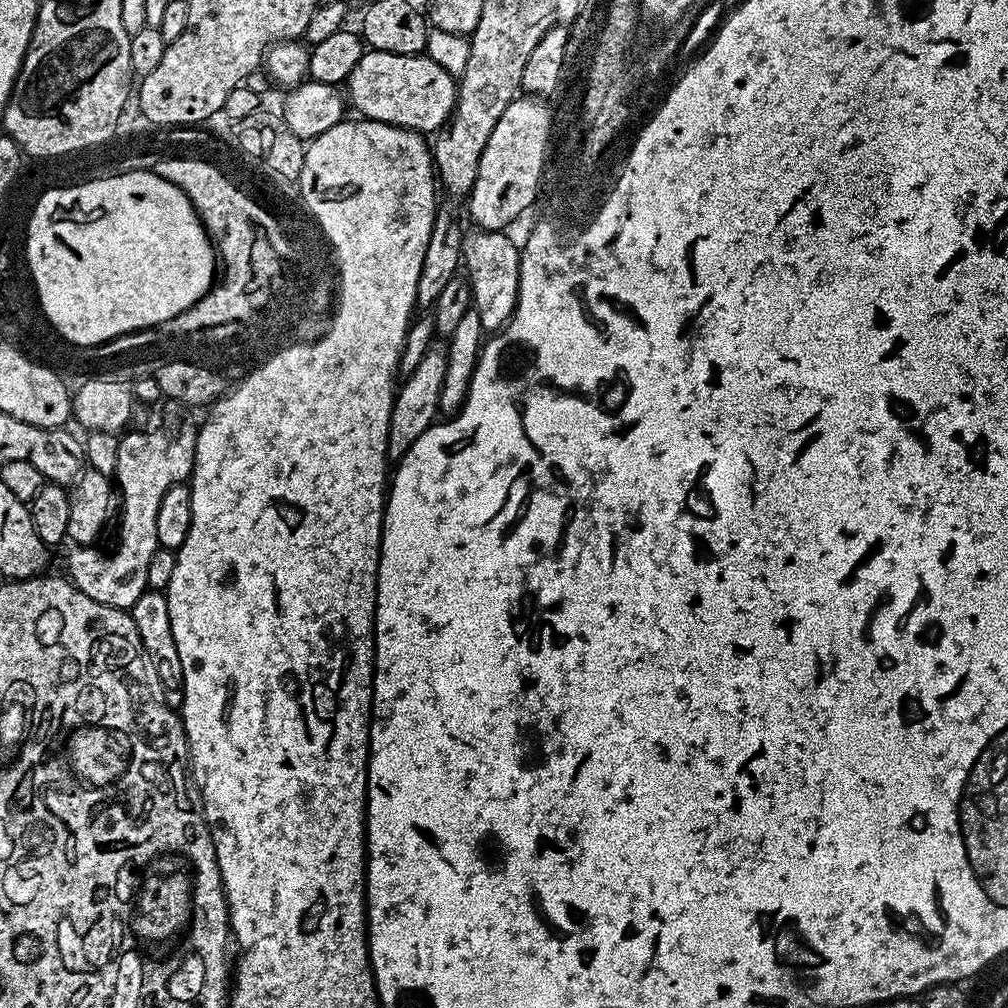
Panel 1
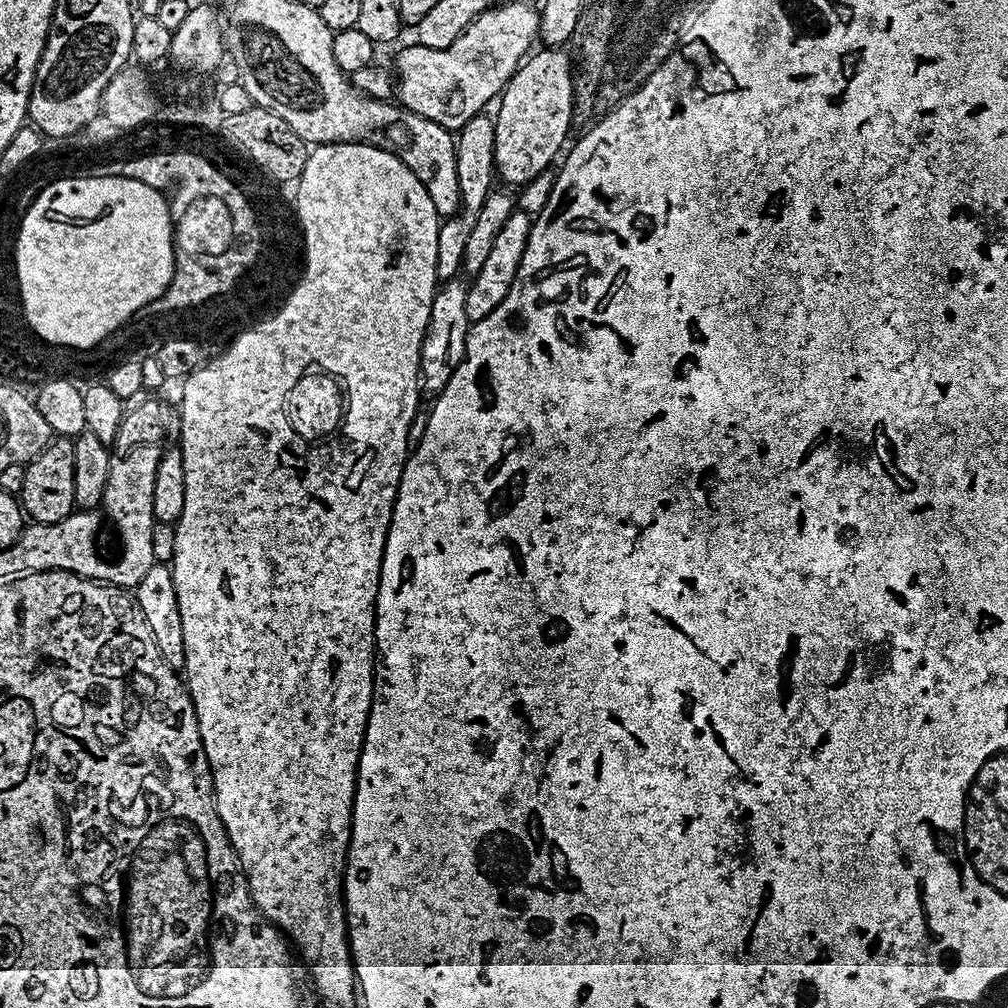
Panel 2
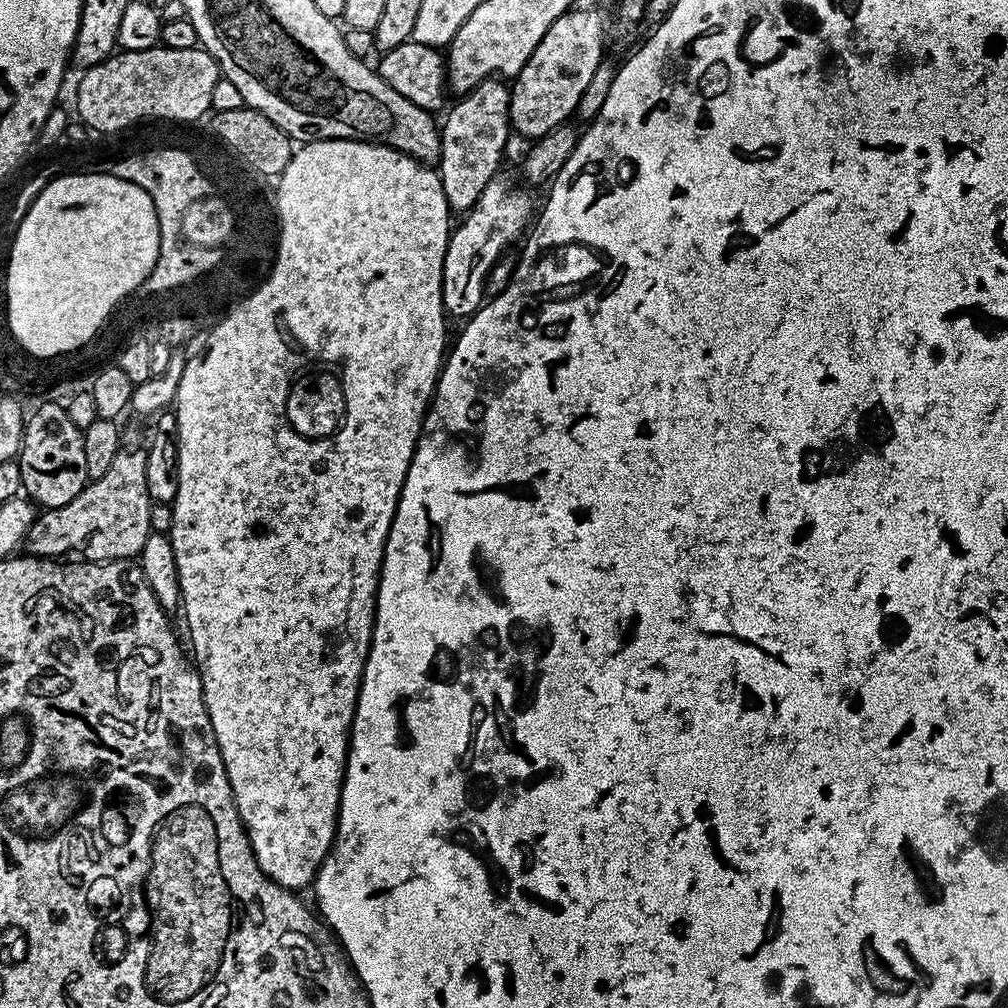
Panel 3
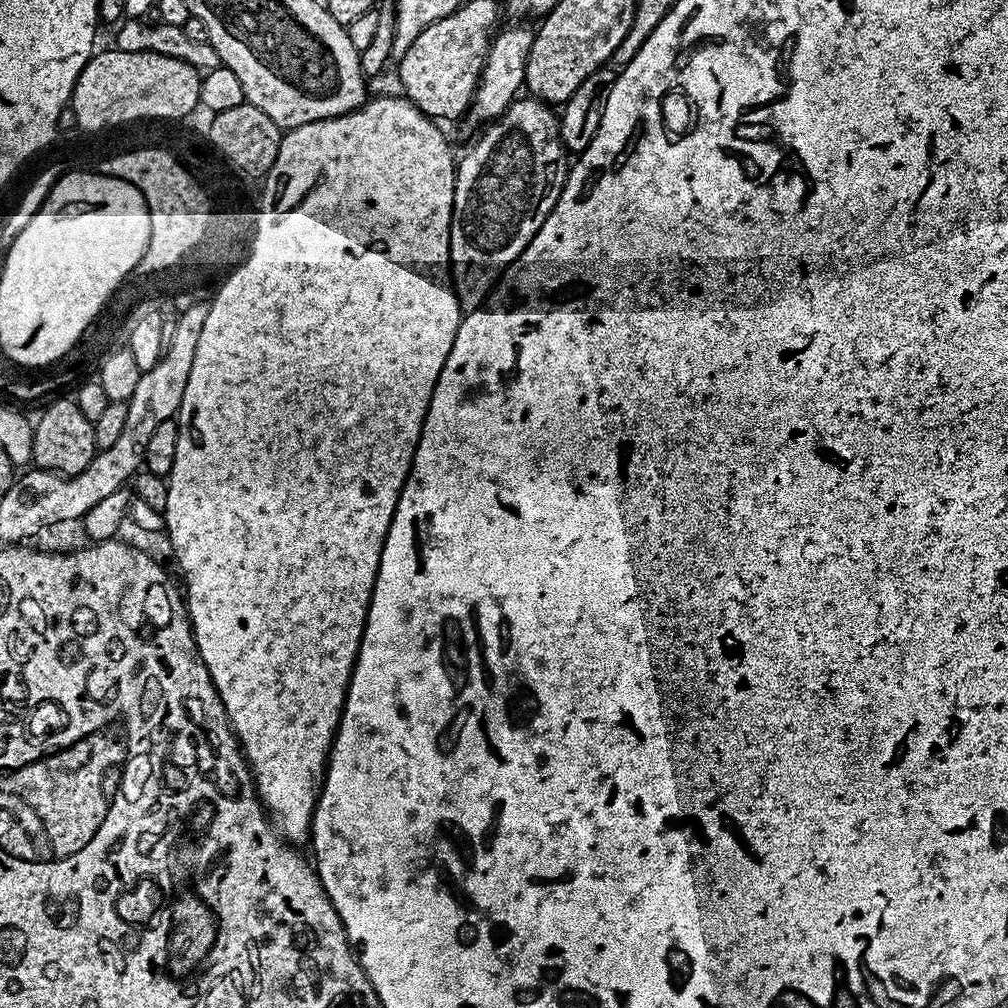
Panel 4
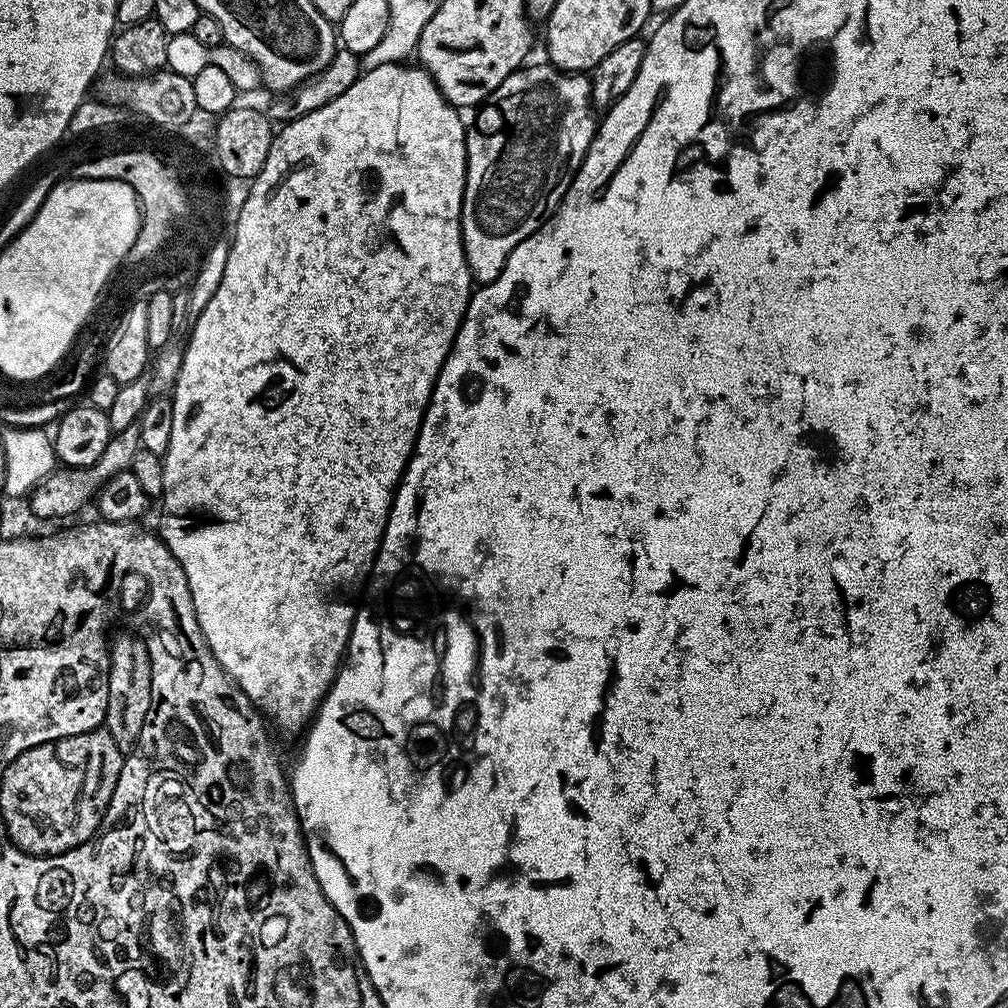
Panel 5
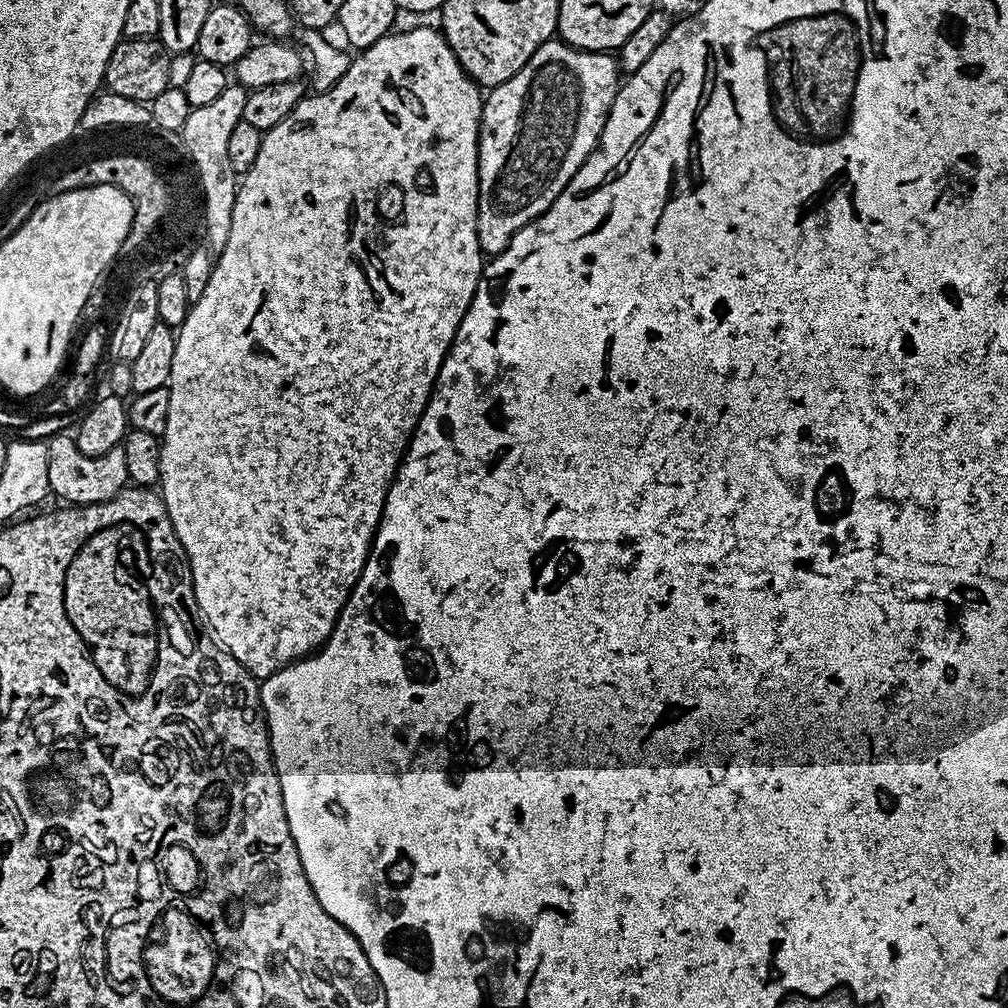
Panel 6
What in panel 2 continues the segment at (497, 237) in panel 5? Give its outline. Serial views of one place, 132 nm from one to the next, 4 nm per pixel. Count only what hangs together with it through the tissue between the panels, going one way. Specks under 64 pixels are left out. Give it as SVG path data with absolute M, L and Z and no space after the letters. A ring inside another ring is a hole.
M463 279L447 280L439 285L430 306L430 322L420 351L420 379L425 393L438 394L450 382L454 370L464 360L468 341L469 320L466 316L466 296L468 289Z

